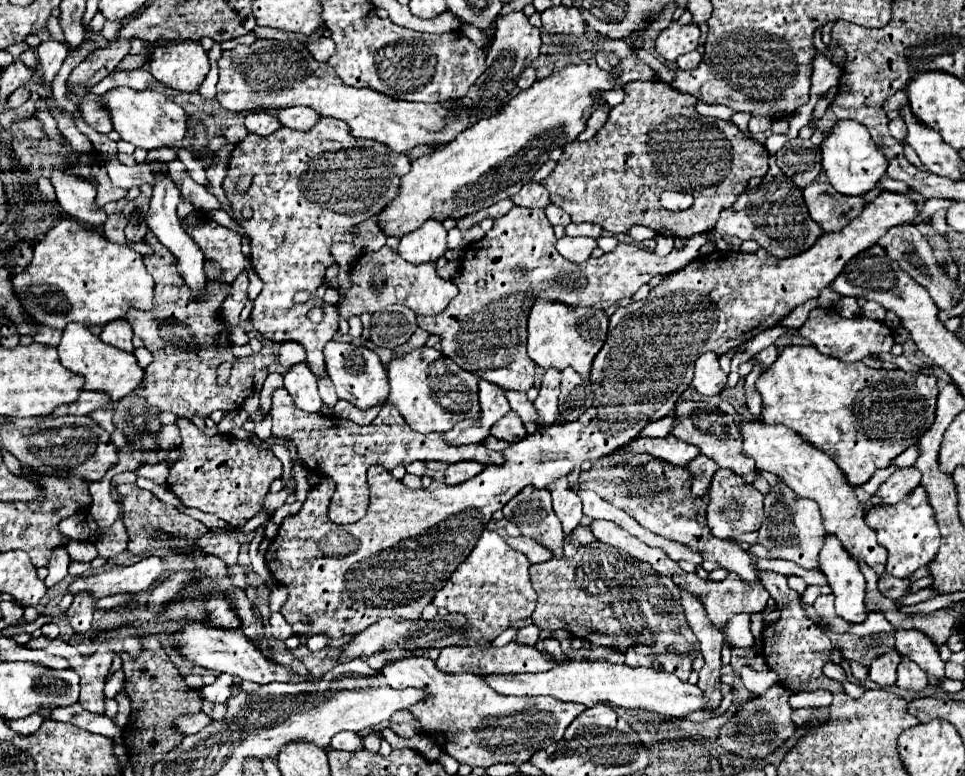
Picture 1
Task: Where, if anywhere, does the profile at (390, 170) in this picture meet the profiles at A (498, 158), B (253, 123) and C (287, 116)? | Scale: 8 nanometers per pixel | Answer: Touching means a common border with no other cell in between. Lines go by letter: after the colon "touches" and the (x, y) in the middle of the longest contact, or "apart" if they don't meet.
A: touches (399, 189)
B: touches (265, 135)
C: touches (301, 130)

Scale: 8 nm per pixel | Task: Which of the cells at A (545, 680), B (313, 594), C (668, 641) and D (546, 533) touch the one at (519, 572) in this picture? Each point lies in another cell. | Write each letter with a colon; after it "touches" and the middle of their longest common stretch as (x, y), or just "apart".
A: apart
B: touches (459, 565)
C: touches (533, 589)
D: apart

